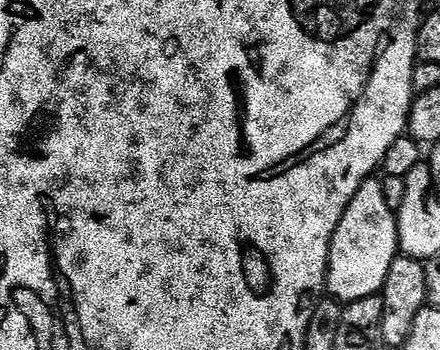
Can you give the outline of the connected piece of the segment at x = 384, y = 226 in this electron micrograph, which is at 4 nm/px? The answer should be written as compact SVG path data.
M377 176L368 178L359 192L355 192L351 204L347 204L347 212L343 212L339 228L335 228L329 249L329 275L325 278L328 293L342 304L381 294L391 260L395 260L398 253L397 215L387 204L382 179Z

